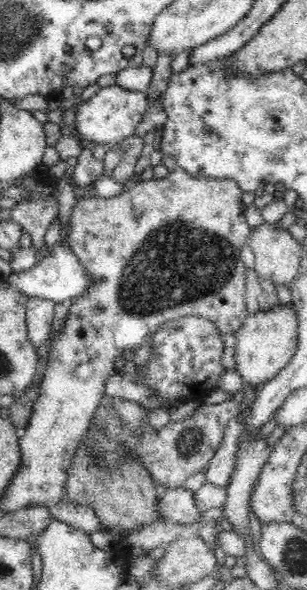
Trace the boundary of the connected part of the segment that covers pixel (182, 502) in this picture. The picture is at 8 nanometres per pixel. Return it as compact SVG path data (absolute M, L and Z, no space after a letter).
M186 486L177 489L166 489L164 496L157 500L157 510L159 510L159 514L162 515L165 520L170 520L173 523L178 521L179 525L186 525L188 527L195 523L193 518L197 514L202 513L201 511L198 513L196 512L194 491L186 488Z

